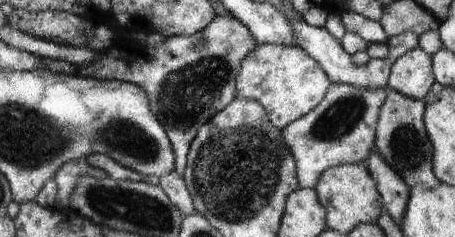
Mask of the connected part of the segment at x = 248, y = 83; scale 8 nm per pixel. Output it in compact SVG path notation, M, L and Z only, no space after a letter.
M256 44L241 62L236 77L236 97L258 101L280 131L317 107L326 96L330 79L319 65L316 52L305 46Z

